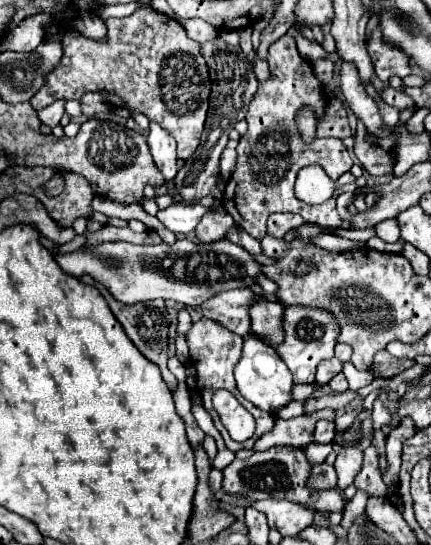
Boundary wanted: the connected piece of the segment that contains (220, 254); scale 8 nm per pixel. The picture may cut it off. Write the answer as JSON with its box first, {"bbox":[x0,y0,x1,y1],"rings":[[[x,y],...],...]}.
{"bbox":[55,240,263,306],"rings":[[[177,240],[175,244],[161,242],[159,246],[105,242],[95,248],[81,248],[63,256],[57,254],[55,260],[67,274],[91,274],[95,280],[105,284],[109,292],[123,304],[165,298],[175,300],[183,306],[201,306],[213,294],[219,294],[223,290],[257,286],[257,276],[263,274],[263,264],[259,264],[243,246],[229,240],[219,240],[213,244]]]}

